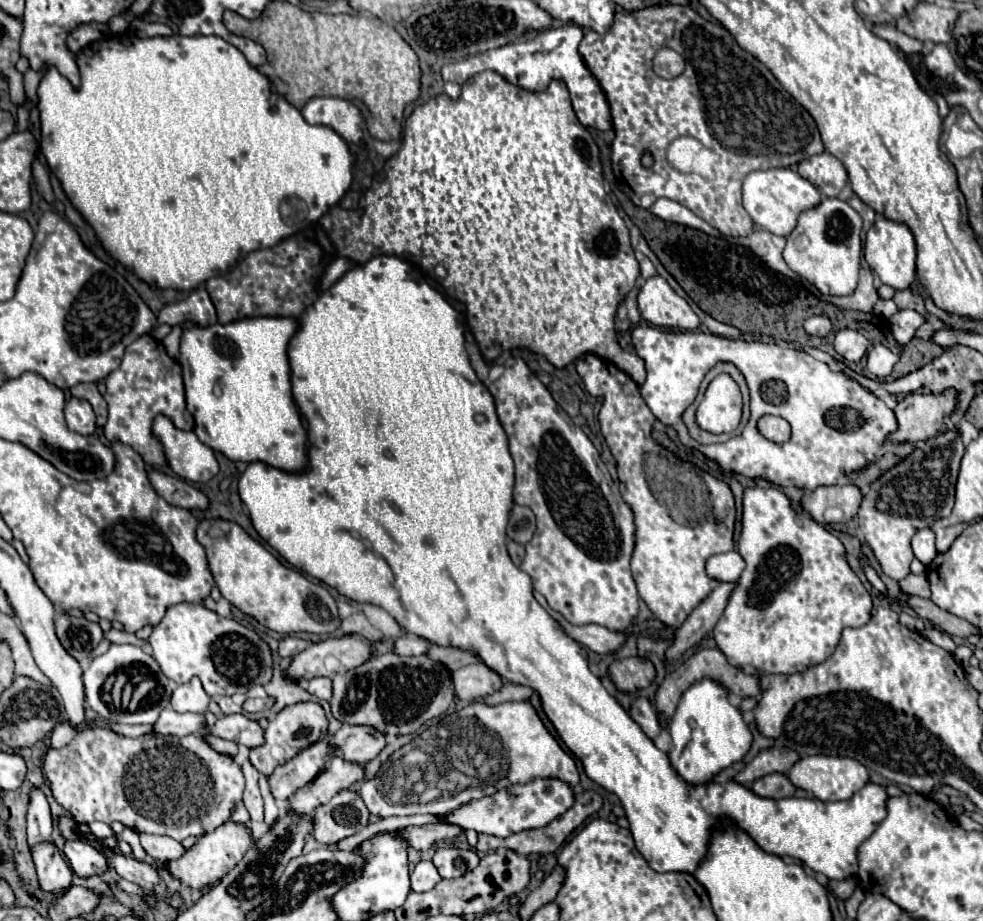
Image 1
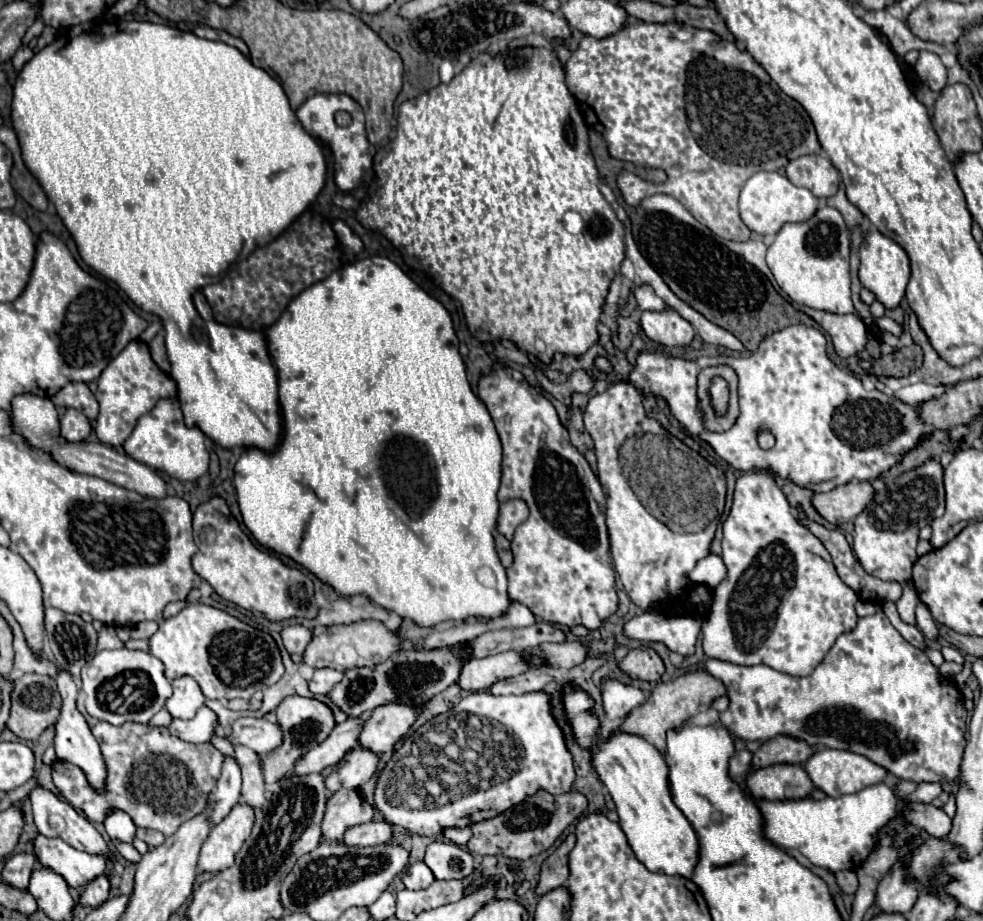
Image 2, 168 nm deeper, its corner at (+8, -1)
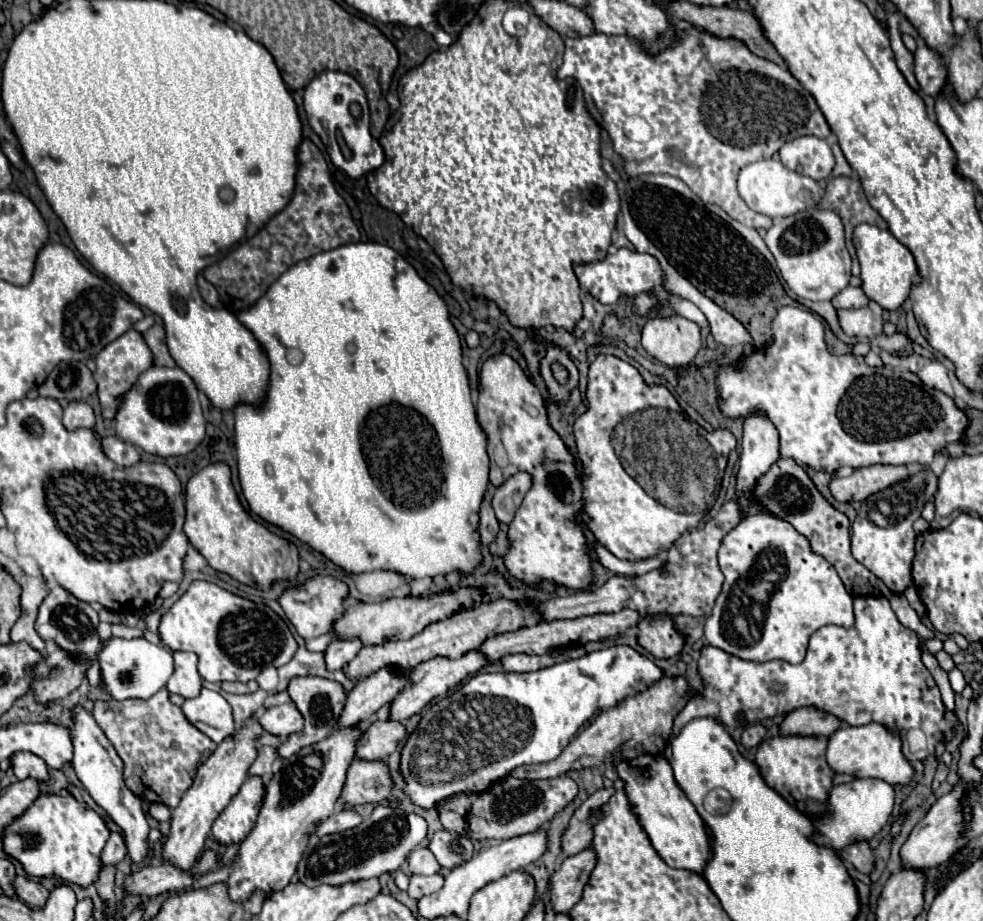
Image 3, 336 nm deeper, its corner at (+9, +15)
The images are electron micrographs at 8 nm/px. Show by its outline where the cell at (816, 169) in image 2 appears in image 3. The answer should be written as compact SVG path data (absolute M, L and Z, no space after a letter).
M801 136L785 142L779 156L789 170L805 174L813 180L829 178L835 168L831 146L817 136Z

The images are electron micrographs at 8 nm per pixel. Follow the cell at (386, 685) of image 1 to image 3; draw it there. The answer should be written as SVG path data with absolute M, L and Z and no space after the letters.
M495 600L489 604L479 604L475 608L455 612L447 620L439 620L439 622L429 624L423 632L415 634L409 640L389 640L389 642L383 642L379 646L361 648L359 654L345 666L343 672L353 682L359 682L361 678L367 678L373 672L377 672L381 668L389 668L389 666L397 668L399 672L409 672L415 666L419 666L421 662L427 662L435 656L447 656L447 658L455 660L459 656L465 656L467 652L479 648L481 642L485 642L491 636L519 630L523 626L533 626L537 622L539 622L539 616L537 616L533 604L527 604L525 608L519 608L519 604L511 602L511 600Z

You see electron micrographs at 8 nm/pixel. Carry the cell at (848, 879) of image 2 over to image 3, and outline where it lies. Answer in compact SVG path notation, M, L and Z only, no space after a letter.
M855 842L853 846L845 848L841 852L841 856L851 862L859 872L863 874L869 874L873 870L873 864L875 864L875 858L873 858L873 850L867 842Z

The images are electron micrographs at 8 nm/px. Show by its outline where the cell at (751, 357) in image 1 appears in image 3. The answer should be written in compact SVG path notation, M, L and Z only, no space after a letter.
M785 306L777 312L775 320L773 320L773 342L757 352L751 352L747 356L741 356L735 364L725 364L719 366L715 372L715 384L717 384L717 392L721 398L719 410L725 418L731 420L745 420L747 416L753 414L763 414L771 420L771 424L777 428L779 438L781 438L781 456L783 458L793 458L797 464L805 464L813 470L825 470L825 472L835 472L837 468L843 466L851 466L851 468L861 468L861 466L871 466L871 464L893 464L893 466L901 466L901 464L911 464L911 462L919 462L919 464L929 464L935 456L937 450L945 448L947 444L959 444L963 430L967 426L967 418L965 414L953 404L953 398L949 398L947 394L943 394L941 390L933 390L933 388L925 388L915 374L911 374L905 368L871 368L865 364L863 356L833 356L827 350L825 343L825 326L821 318L815 313L807 310L802 306Z

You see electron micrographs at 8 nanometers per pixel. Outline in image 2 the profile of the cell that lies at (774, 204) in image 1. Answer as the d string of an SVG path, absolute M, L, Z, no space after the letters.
M758 172L740 192L740 218L756 234L774 236L786 222L806 222L818 210L818 198L800 186L794 186L782 172Z

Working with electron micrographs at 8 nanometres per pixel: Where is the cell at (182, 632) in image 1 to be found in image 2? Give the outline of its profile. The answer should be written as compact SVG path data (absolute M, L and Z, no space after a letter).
M206 604L186 606L178 616L164 620L150 638L150 652L164 664L164 674L170 680L188 674L198 682L206 698L216 700L248 700L256 690L276 684L284 674L280 650L268 632L260 632L228 612Z

